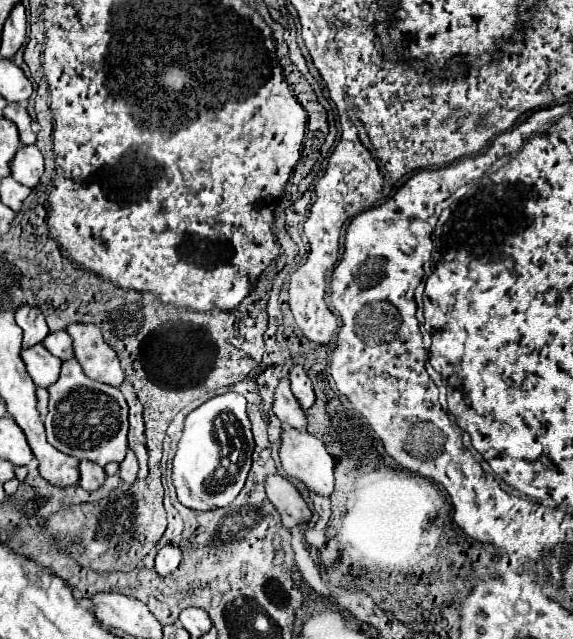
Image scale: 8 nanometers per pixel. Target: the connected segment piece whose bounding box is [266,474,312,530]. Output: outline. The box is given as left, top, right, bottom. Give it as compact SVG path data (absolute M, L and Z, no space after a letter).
M272 474L266 478L266 496L280 512L284 528L292 530L294 526L310 522L312 512L308 504L302 500L298 490L284 476Z

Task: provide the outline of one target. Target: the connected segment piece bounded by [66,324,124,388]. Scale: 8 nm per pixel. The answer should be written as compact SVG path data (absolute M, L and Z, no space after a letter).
M70 324L66 332L74 340L74 354L84 374L92 380L120 388L124 372L116 358L116 352L104 342L102 332L94 324Z

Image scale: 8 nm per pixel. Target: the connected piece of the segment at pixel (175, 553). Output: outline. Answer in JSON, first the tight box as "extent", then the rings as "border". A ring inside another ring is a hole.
{"extent":[154,544,180,576],"border":[[[166,544],[164,548],[158,550],[154,568],[160,576],[166,576],[166,574],[170,574],[172,570],[178,568],[178,562],[180,562],[180,548],[172,546],[172,544]]]}

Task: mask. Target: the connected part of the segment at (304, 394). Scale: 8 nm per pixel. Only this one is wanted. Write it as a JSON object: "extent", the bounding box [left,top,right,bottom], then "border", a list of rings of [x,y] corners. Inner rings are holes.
{"extent":[290,366,314,410],"border":[[[294,366],[290,370],[290,386],[292,386],[292,394],[300,402],[302,410],[308,410],[314,404],[314,390],[312,390],[312,382],[306,376],[302,366]]]}

